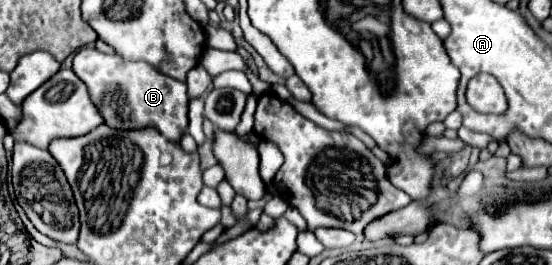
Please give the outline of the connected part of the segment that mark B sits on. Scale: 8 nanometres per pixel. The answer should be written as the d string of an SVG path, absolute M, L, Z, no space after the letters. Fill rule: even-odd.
M82 48L74 56L72 70L88 86L94 104L100 108L110 128L132 130L154 126L166 138L178 142L188 128L188 100L186 84L174 80L146 62L130 62L122 56L102 54L96 48Z

